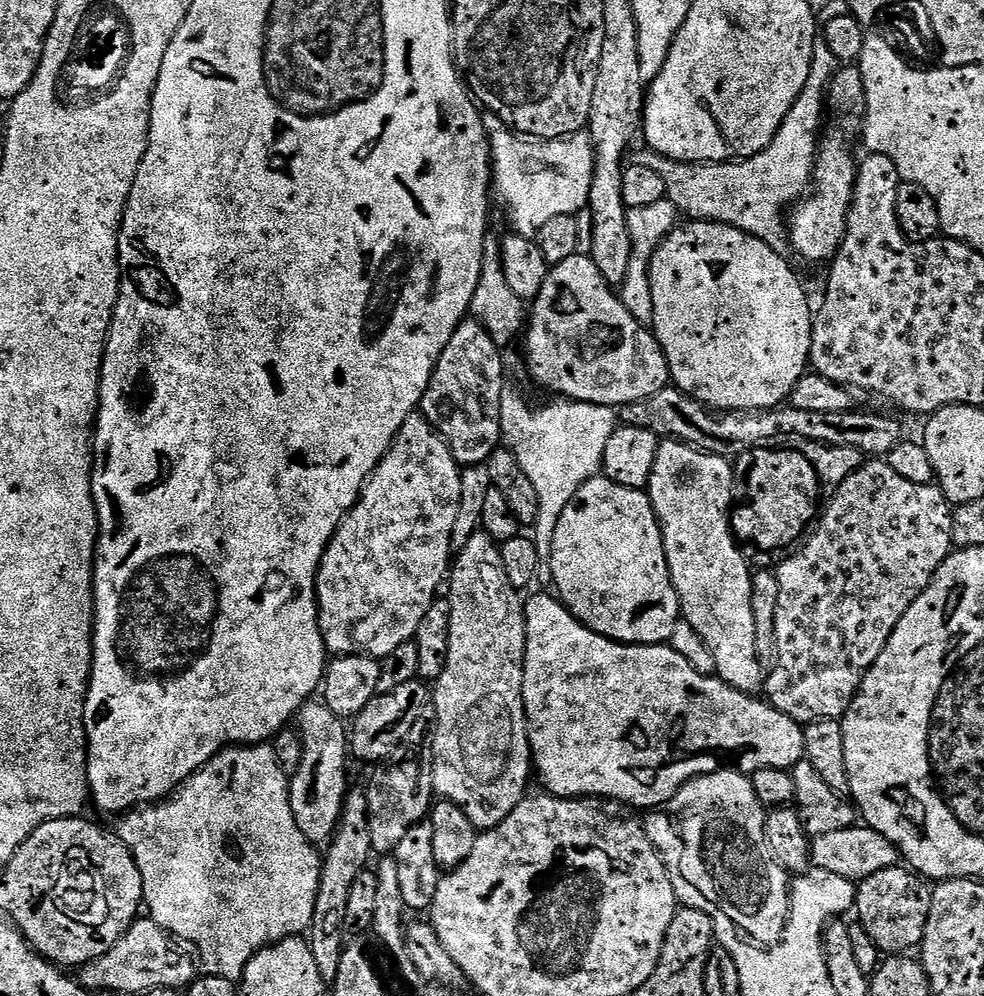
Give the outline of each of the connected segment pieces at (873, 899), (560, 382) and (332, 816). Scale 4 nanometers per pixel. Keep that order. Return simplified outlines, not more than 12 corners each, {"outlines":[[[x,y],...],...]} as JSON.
{"outlines":[[[897,866],[857,885],[854,910],[887,955],[924,940],[931,887]],[[592,257],[548,269],[524,364],[556,398],[616,408],[669,387],[655,335]],[[322,702],[296,713],[290,778],[298,830],[331,840],[348,785],[345,721]]]}

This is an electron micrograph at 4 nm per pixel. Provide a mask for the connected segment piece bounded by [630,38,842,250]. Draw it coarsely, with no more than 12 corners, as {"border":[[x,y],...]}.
{"border":[[817,39],[810,74],[770,146],[748,160],[683,164],[644,146],[681,217],[771,248],[809,191],[828,86]]}

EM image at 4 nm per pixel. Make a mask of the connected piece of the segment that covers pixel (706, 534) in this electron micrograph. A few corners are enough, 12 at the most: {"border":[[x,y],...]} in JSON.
{"border":[[665,439],[648,497],[715,675],[765,687],[734,468]]}

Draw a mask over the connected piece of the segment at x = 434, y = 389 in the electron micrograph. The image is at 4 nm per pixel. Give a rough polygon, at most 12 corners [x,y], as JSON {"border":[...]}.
{"border":[[465,318],[419,415],[461,466],[501,447],[504,360]]}

